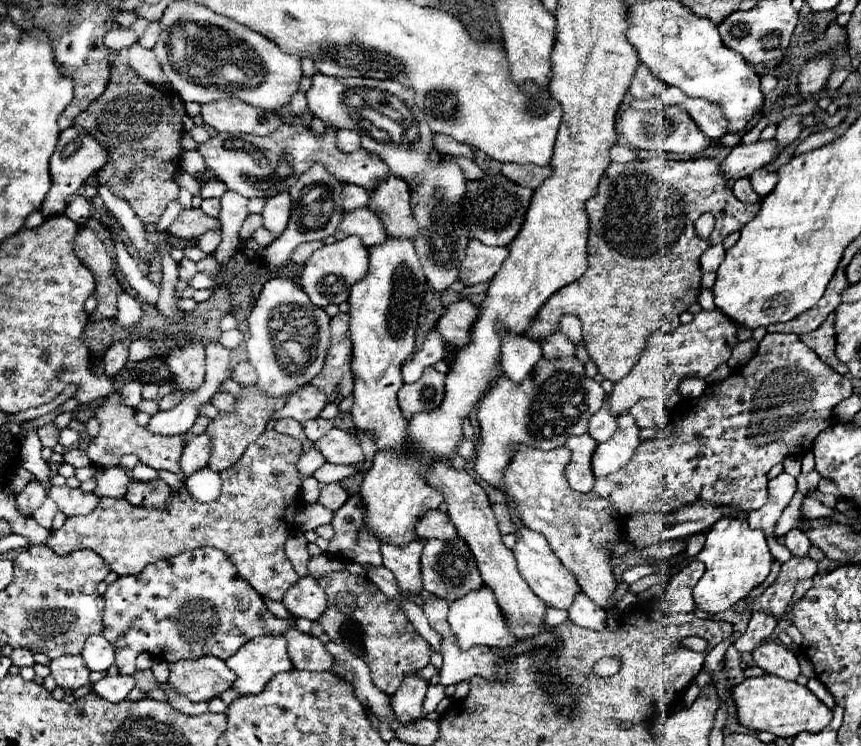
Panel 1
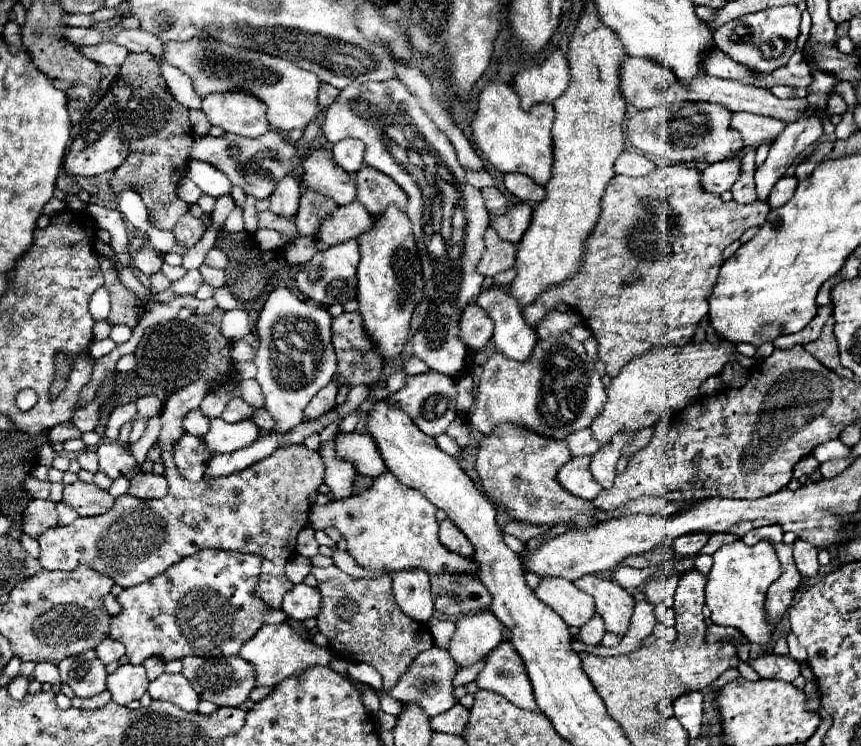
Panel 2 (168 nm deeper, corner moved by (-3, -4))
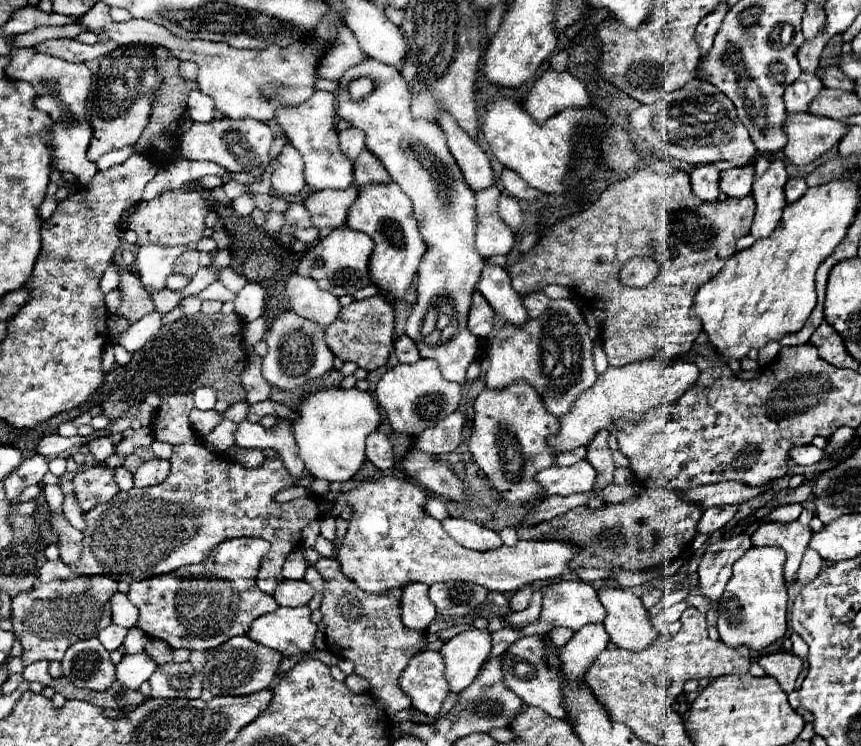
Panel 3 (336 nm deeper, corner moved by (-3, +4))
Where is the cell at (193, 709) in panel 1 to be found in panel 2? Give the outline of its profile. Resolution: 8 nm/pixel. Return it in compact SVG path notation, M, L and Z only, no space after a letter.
M162 673L154 681L150 681L148 693L152 699L176 703L184 711L196 711L200 703L200 697L182 673Z

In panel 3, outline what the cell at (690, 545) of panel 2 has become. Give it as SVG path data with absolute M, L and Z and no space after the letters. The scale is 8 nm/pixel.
M724 505L724 507L710 507L708 511L702 513L700 521L698 521L698 527L696 531L698 533L704 533L704 535L710 535L718 529L722 529L738 511L738 505Z

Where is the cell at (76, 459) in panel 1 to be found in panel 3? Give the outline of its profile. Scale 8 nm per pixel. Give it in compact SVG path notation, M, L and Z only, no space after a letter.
M98 437L98 439L92 439L88 443L88 449L90 449L90 455L94 457L96 463L102 463L106 457L112 455L112 441L110 437Z

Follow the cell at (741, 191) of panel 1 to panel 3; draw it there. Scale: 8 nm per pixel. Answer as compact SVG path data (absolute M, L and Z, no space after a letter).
M754 165L726 169L722 173L722 191L728 197L744 197L744 195L750 195L754 177L756 177Z

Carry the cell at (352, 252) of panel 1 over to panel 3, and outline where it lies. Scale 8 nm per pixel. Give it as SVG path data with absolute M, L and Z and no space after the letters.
M350 227L334 229L328 237L324 237L322 241L318 241L314 247L310 247L304 253L304 257L302 257L302 261L300 261L298 269L296 269L296 275L314 279L322 291L328 291L328 293L332 293L336 297L352 295L358 289L370 285L370 279L368 279L368 255L372 253L372 249L374 249L374 243L372 243L372 239L368 235L356 233Z

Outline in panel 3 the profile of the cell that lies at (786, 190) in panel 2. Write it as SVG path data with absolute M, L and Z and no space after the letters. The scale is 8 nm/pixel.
M800 177L788 179L788 183L786 183L786 187L784 187L786 201L788 201L788 203L794 203L800 195L804 195L804 191L806 191L806 183L804 183L804 179L800 179Z

